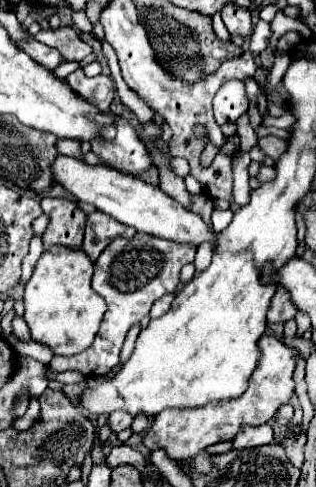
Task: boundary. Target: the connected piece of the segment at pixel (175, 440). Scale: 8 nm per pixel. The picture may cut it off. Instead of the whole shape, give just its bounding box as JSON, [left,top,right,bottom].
[143,335,299,463]

